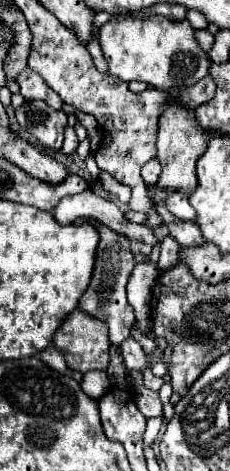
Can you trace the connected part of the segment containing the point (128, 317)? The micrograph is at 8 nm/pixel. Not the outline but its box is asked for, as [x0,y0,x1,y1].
[78,223,136,345]

